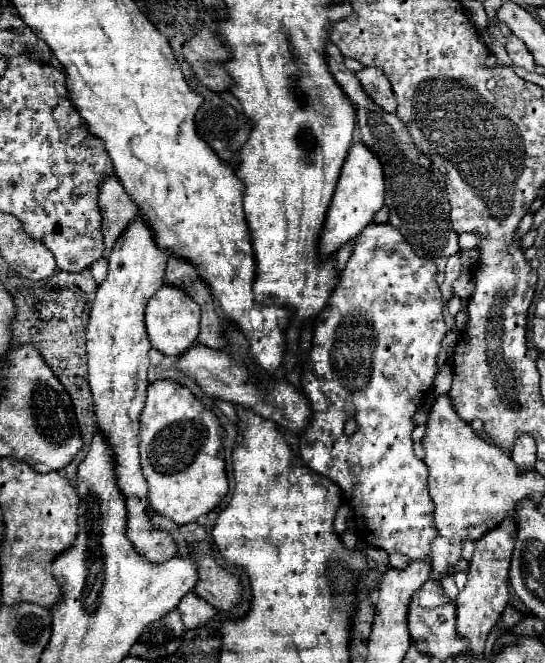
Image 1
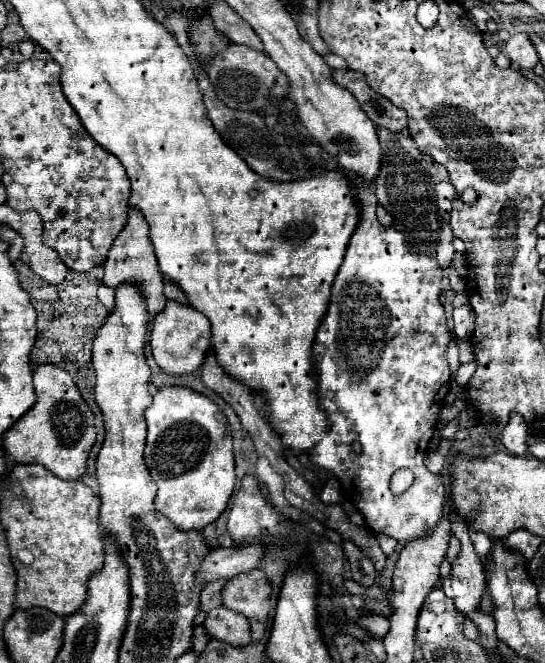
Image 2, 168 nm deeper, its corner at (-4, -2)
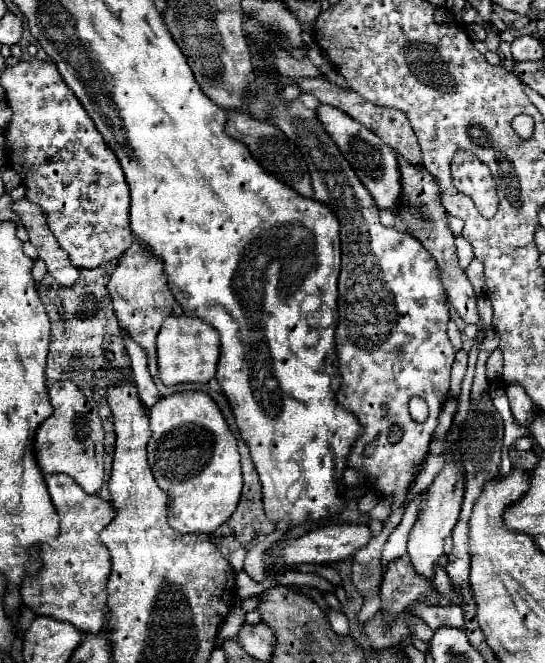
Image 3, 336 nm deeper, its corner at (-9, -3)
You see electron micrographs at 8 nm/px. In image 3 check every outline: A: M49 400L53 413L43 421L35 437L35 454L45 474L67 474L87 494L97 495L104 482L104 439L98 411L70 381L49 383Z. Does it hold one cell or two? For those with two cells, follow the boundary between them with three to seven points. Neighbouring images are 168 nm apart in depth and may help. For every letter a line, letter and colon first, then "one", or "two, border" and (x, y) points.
A: one

